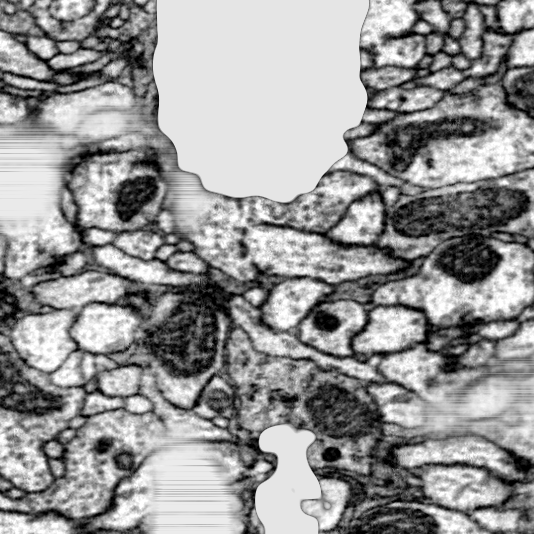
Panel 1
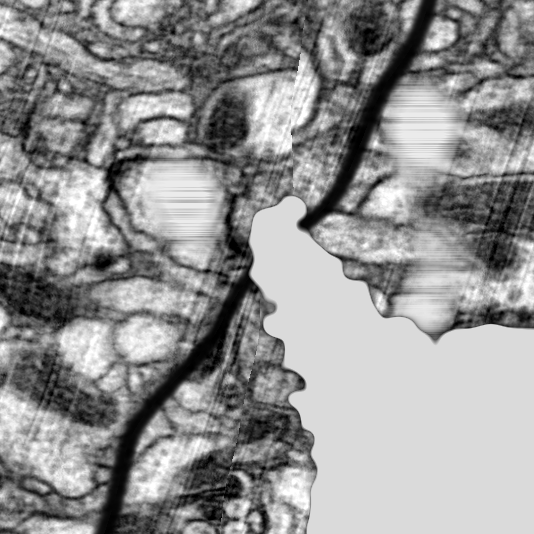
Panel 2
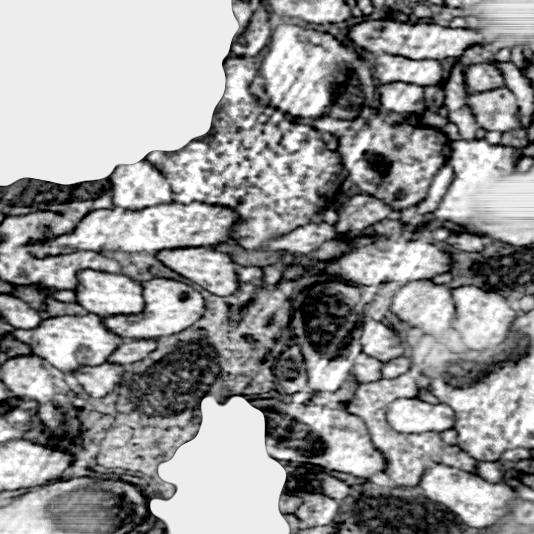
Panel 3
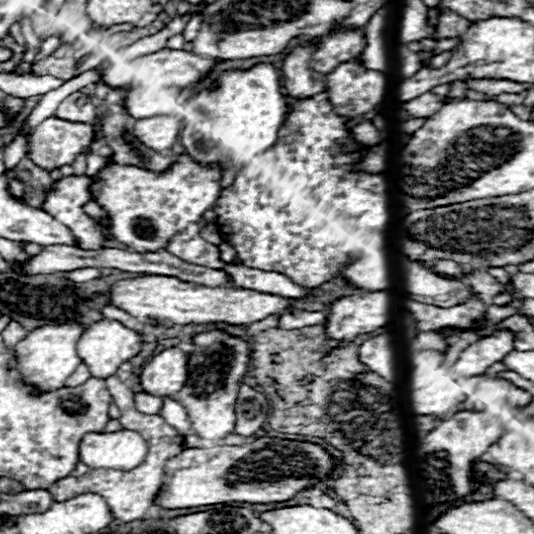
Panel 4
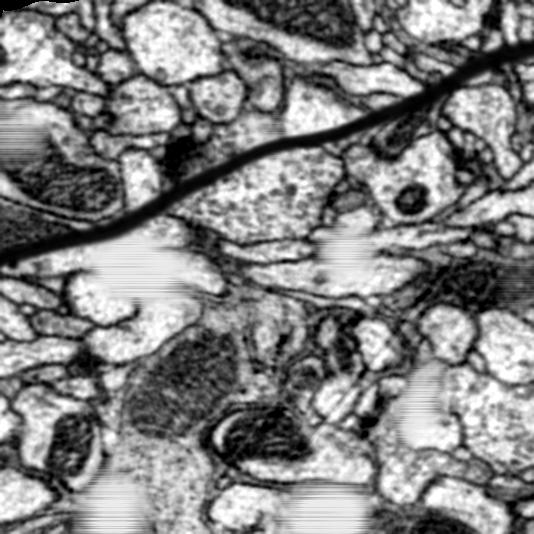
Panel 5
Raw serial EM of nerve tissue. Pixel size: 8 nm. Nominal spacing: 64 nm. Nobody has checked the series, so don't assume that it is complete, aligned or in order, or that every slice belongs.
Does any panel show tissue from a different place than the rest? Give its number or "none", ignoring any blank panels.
none

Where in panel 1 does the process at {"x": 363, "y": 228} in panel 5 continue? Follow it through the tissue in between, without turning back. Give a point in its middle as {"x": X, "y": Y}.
{"x": 142, "y": 244}

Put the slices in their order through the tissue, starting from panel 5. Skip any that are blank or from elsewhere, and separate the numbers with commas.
5, 4, 3, 2, 1

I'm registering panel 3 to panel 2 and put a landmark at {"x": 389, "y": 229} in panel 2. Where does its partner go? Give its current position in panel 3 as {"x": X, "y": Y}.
{"x": 147, "y": 217}

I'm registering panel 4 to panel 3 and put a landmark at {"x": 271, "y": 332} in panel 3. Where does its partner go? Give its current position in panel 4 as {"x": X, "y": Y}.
{"x": 276, "y": 374}

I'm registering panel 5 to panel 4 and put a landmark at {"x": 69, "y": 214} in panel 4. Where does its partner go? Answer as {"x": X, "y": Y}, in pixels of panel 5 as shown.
{"x": 476, "y": 187}

